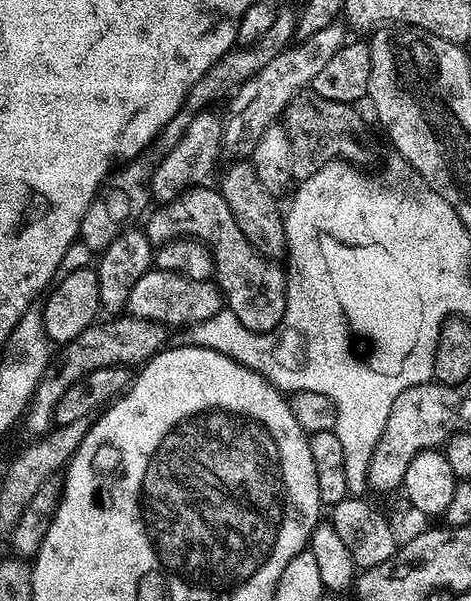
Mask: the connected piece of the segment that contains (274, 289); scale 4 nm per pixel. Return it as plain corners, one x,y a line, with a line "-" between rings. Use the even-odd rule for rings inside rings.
208,188
187,189
173,201
157,204
146,217
148,242
154,247
161,247
177,237
190,237
207,243
215,260
215,284
220,286
232,316
250,331
272,333
279,325
283,325
284,312
288,306
285,270
280,270
270,261
264,262
263,255
259,253
261,250
247,241
246,235
235,222
221,190

